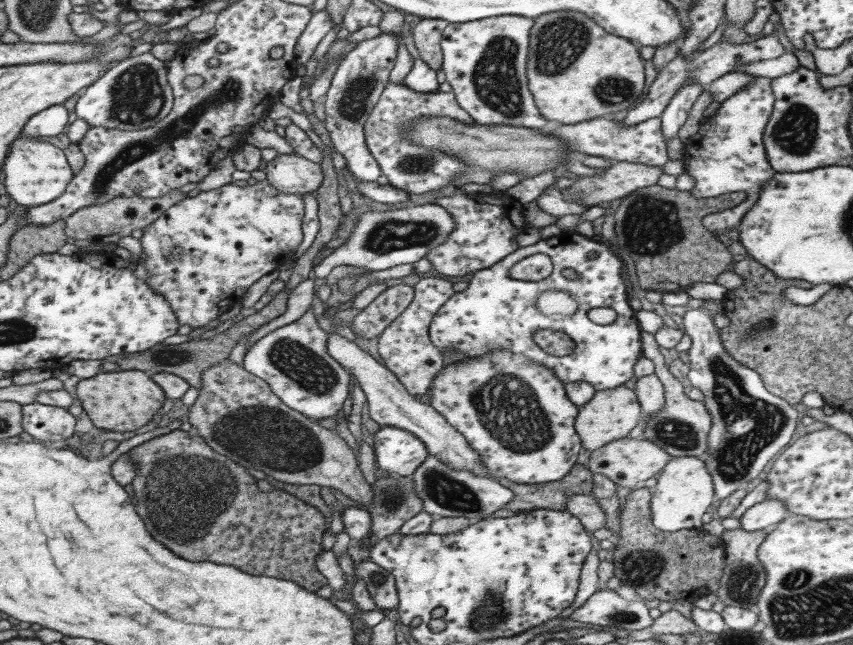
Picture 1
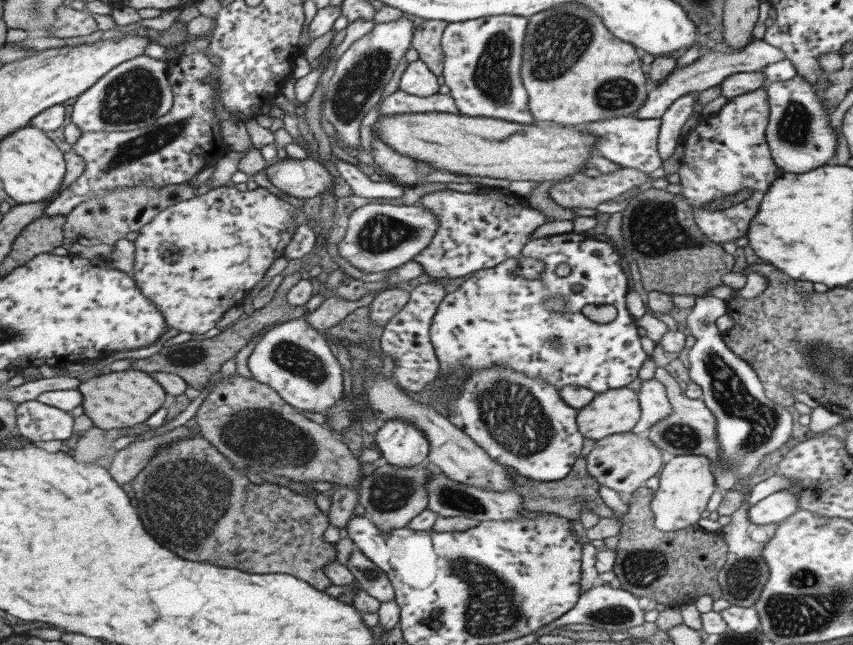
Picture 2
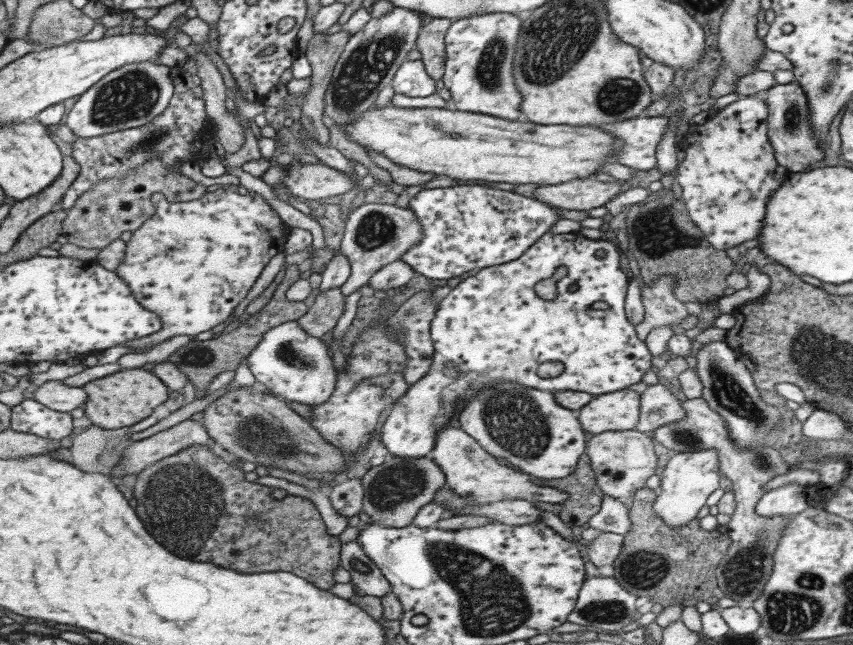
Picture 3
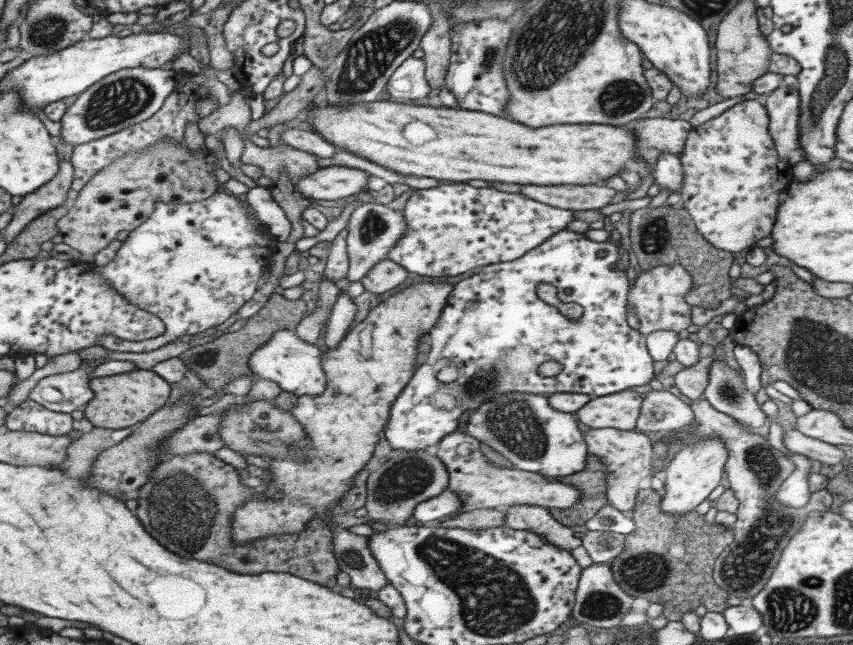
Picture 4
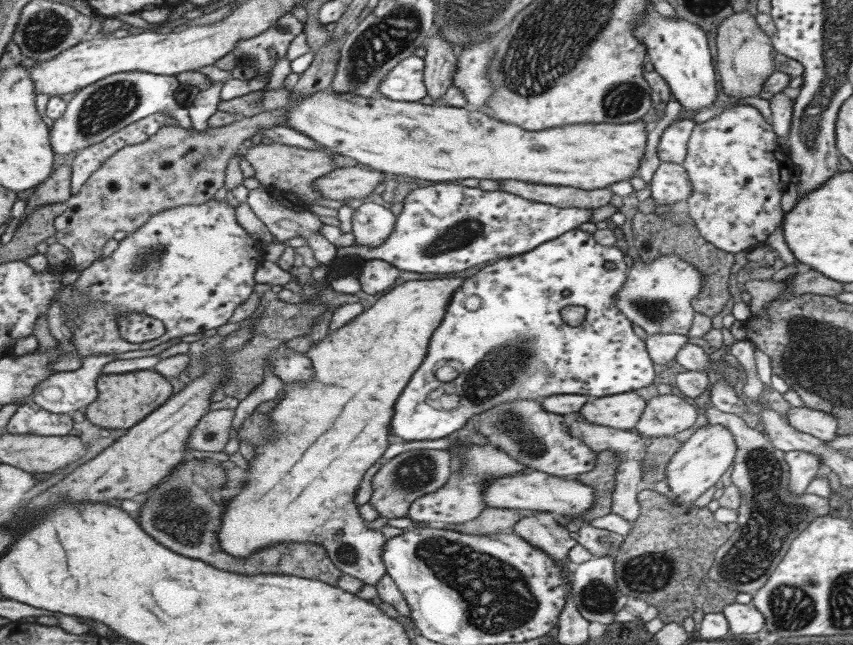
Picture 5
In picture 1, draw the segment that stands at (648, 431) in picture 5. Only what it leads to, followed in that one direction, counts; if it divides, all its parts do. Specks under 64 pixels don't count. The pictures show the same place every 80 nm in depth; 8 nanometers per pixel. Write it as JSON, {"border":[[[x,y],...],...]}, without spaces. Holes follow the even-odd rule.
{"border":[[[651,375],[637,377],[635,390],[637,402],[641,407],[638,423],[628,432],[627,437],[639,440],[642,438],[642,430],[647,418],[659,412],[664,405],[664,390],[661,381]]]}

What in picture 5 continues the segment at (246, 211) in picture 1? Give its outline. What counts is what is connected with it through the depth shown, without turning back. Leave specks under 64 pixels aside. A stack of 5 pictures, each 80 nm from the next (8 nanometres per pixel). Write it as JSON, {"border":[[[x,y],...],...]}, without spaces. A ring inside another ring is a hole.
{"border":[[[214,198],[197,205],[184,205],[167,208],[148,219],[134,232],[127,233],[118,241],[117,248],[107,258],[97,258],[94,263],[79,272],[75,289],[94,298],[93,311],[83,311],[75,320],[74,308],[63,309],[63,325],[69,330],[69,342],[75,347],[75,356],[89,357],[96,354],[121,354],[129,350],[147,350],[167,342],[170,338],[180,338],[187,334],[199,334],[217,329],[226,324],[233,309],[243,302],[253,286],[255,267],[264,261],[263,245],[251,238],[235,221],[235,204],[231,198],[217,202]],[[122,312],[142,312],[159,320],[164,333],[155,340],[143,343],[130,343],[122,340],[117,332],[115,316]]]}

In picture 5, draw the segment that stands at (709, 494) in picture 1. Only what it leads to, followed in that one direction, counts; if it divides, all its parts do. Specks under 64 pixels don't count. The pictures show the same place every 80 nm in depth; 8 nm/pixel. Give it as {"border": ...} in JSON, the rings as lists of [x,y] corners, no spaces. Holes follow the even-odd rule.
{"border":[[[709,423],[697,427],[673,453],[665,468],[669,495],[675,498],[675,504],[693,503],[701,493],[713,486],[719,480],[719,476],[730,468],[735,451],[732,434],[727,428]]]}

